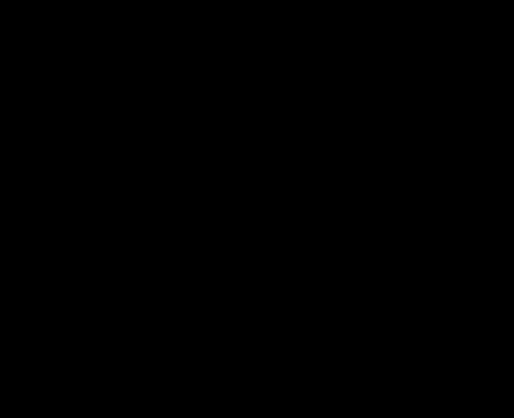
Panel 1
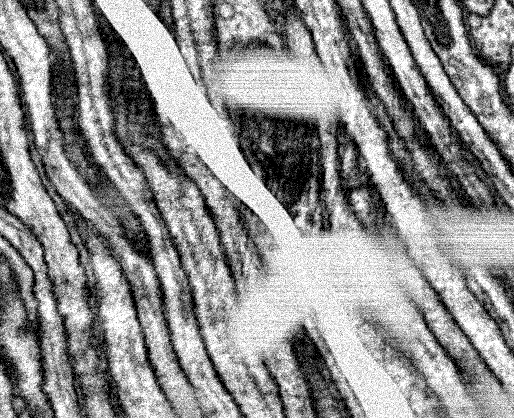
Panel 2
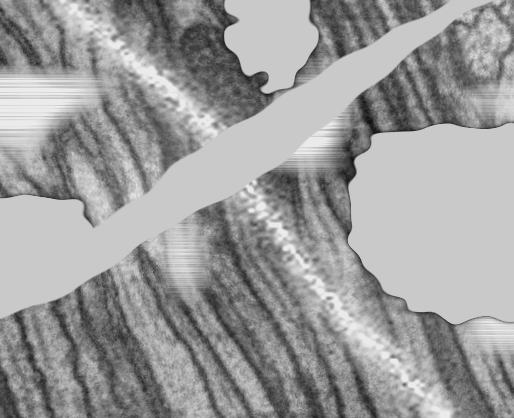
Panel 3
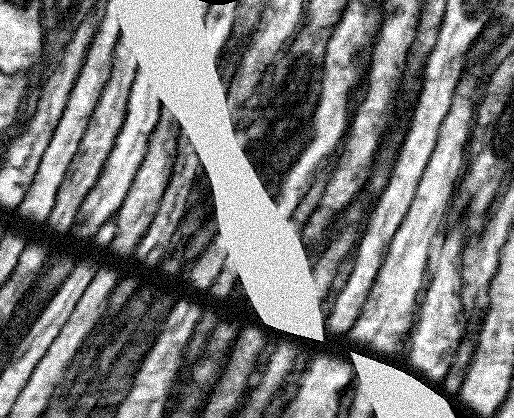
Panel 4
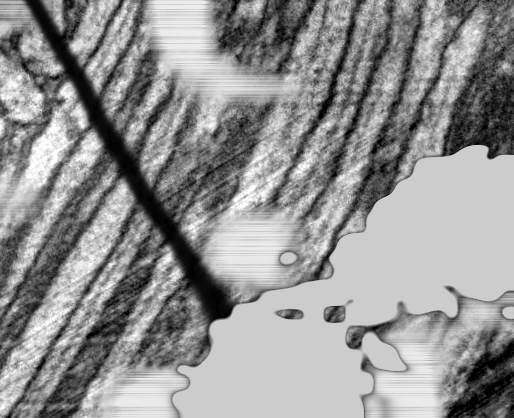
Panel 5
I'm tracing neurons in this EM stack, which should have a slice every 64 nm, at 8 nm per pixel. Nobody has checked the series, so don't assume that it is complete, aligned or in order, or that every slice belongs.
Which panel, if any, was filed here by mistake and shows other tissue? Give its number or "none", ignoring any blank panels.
none

